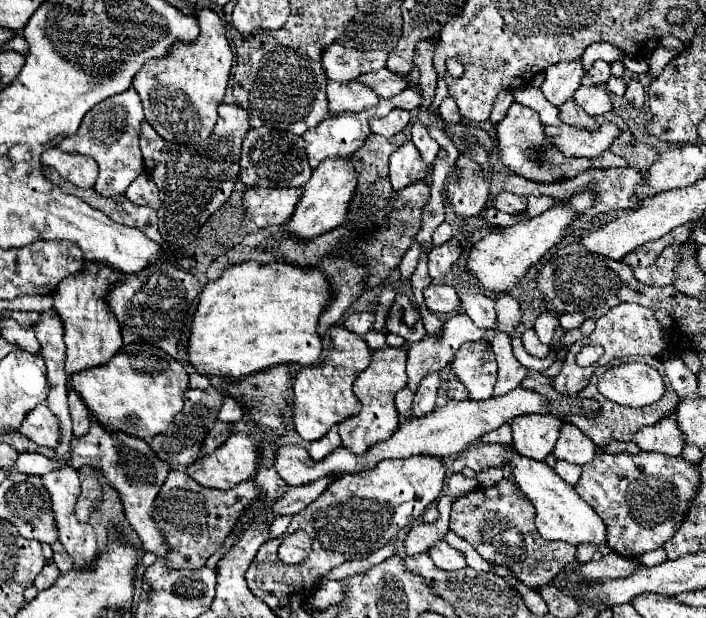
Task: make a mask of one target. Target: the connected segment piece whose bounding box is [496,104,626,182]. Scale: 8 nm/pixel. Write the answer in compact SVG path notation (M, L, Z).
M510 106L508 114L504 120L496 126L496 150L502 160L502 164L512 170L514 174L532 180L532 182L562 182L568 178L576 178L576 174L588 170L588 168L620 168L626 166L626 160L612 154L612 152L602 152L598 158L568 158L564 156L548 136L544 134L544 124L536 116L532 108L526 106Z

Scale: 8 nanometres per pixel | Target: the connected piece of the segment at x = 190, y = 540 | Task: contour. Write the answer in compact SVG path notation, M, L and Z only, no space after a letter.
M170 470L156 498L156 524L170 544L170 552L166 556L168 568L196 570L204 566L206 560L222 546L224 538L232 532L240 514L254 498L258 498L258 494L260 488L252 480L246 480L232 490L210 490L196 484L186 472Z

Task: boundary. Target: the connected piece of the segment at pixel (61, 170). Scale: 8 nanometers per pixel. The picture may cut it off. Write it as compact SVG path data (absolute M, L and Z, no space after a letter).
M58 148L44 150L40 164L54 168L64 180L76 184L78 188L92 188L98 178L98 164L92 158L82 154L64 154Z

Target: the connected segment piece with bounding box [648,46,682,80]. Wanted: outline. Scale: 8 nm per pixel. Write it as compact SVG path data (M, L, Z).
M658 46L654 52L652 52L652 56L650 56L650 78L652 80L656 80L656 76L662 72L662 68L668 64L668 62L672 62L676 56L680 56L682 52L674 52L674 50L668 50L668 48L664 48L664 46Z

